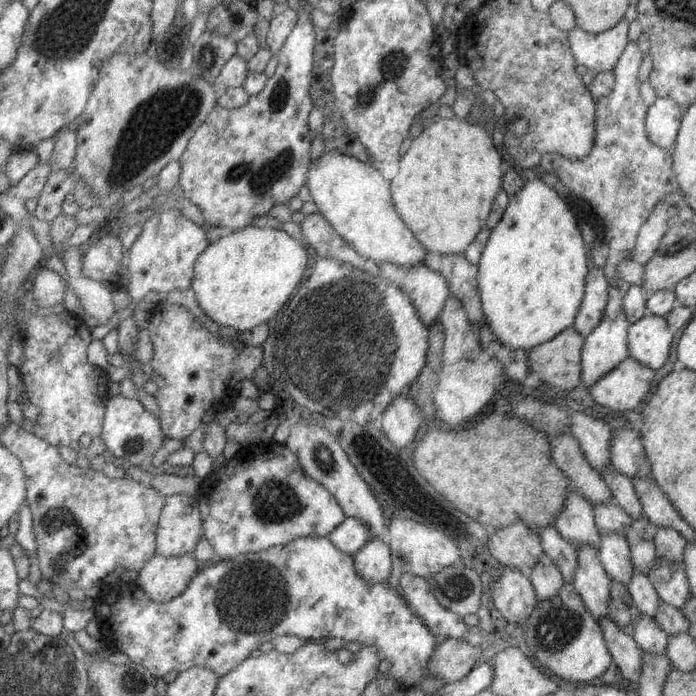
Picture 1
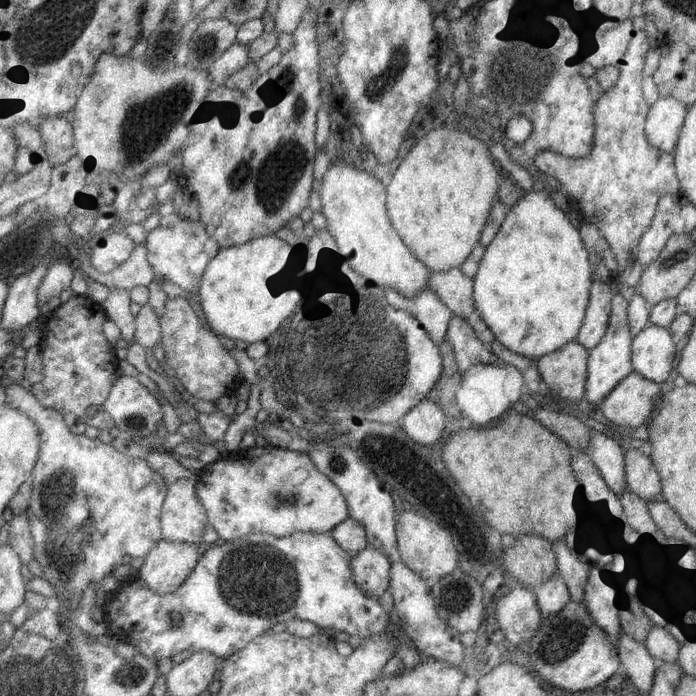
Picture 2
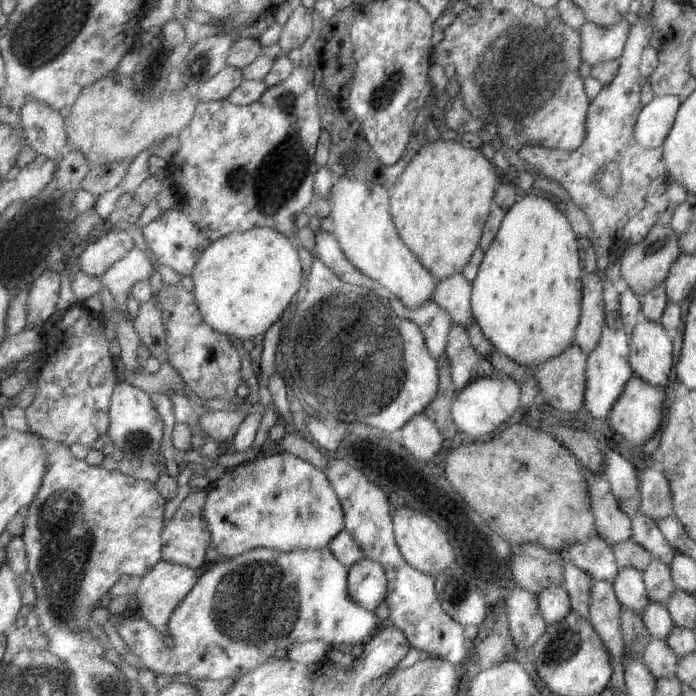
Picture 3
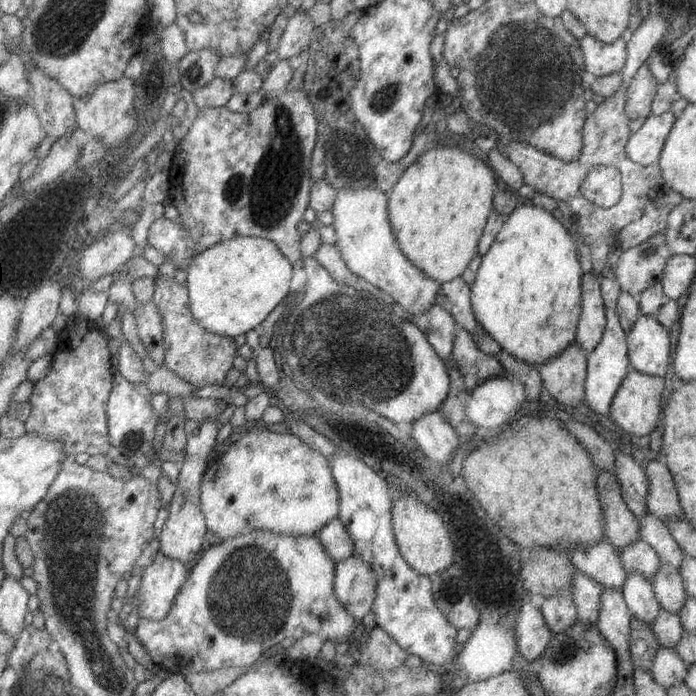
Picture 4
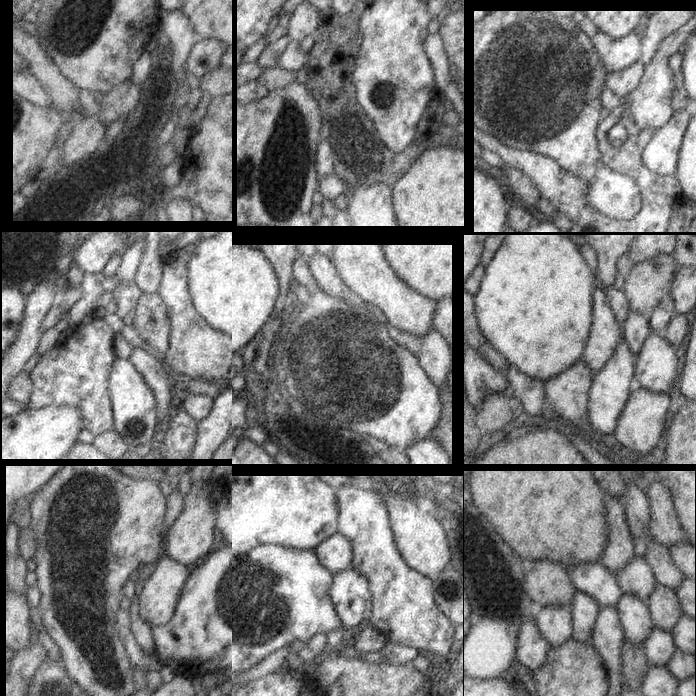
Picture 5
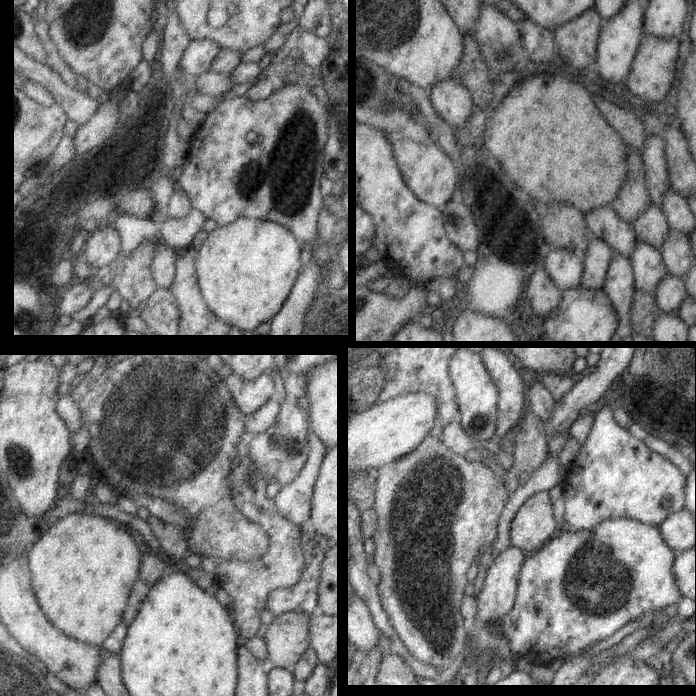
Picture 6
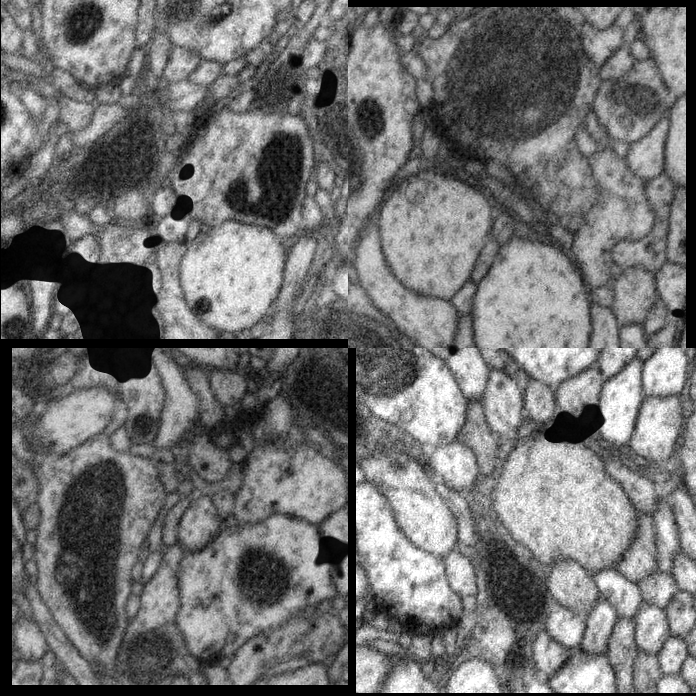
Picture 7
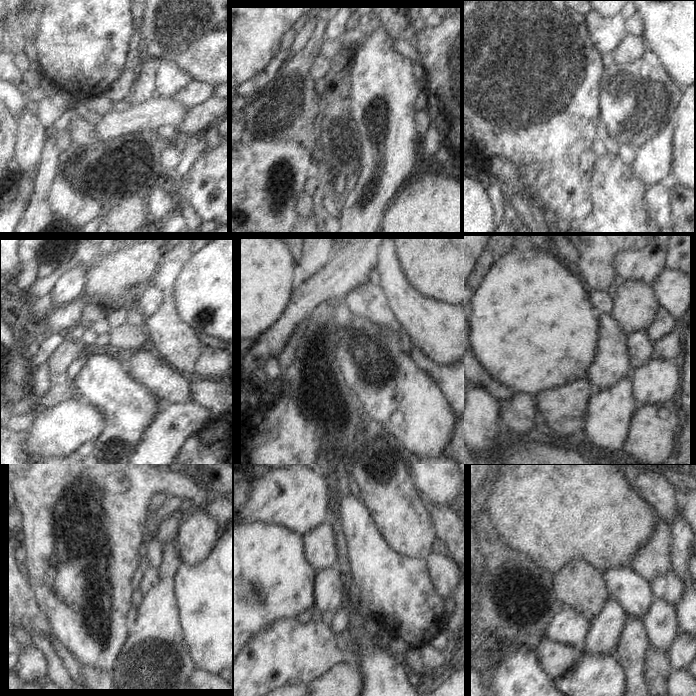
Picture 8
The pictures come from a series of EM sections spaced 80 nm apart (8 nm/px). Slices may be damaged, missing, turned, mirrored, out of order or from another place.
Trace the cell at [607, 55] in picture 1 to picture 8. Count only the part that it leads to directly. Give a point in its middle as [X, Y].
[605, 33]

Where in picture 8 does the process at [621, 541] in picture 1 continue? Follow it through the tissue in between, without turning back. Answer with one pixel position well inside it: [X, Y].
[660, 624]

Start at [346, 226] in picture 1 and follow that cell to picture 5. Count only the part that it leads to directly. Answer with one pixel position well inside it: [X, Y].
[356, 256]

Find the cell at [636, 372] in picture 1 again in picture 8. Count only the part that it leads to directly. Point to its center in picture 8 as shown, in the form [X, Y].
[650, 440]

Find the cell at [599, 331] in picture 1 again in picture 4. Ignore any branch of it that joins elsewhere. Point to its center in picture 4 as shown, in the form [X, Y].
[607, 364]

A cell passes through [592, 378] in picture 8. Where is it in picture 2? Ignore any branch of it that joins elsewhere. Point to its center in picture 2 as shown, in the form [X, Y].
[594, 325]

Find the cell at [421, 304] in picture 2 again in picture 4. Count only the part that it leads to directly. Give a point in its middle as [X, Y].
[439, 328]

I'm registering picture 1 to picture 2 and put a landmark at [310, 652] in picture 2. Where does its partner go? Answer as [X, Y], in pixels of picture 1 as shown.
[307, 664]

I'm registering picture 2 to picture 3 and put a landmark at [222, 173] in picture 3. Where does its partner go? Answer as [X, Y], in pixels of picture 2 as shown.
[225, 174]

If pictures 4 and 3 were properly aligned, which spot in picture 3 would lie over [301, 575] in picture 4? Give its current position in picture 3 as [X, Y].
[311, 582]

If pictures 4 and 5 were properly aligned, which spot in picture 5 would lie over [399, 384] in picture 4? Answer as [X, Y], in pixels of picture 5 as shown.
[387, 401]

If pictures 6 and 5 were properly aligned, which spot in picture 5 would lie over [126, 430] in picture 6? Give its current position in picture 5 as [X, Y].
[495, 86]

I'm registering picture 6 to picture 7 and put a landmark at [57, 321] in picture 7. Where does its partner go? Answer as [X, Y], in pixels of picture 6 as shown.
[70, 317]

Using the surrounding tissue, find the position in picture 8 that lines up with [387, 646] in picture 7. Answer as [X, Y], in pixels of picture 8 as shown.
[374, 658]

